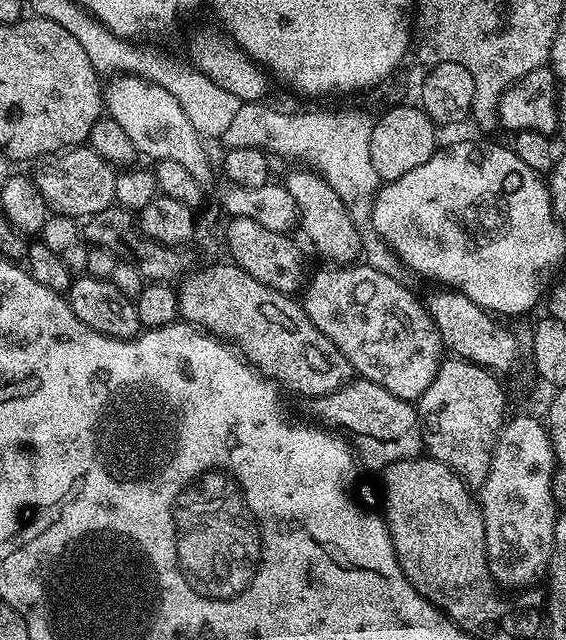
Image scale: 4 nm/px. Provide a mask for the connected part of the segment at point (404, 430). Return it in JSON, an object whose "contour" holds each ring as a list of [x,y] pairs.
{"contour":[[[354,379],[338,392],[331,394],[326,404],[329,419],[345,429],[343,432],[350,438],[357,458],[363,464],[365,461],[370,468],[383,471],[396,461],[411,461],[421,456],[424,434],[415,404],[398,399],[398,395],[390,395],[386,387],[373,381]]]}

